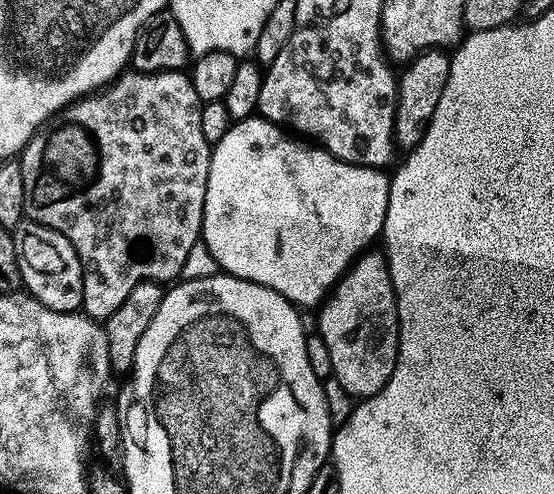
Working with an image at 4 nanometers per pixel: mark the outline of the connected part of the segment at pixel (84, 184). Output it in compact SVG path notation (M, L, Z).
M125 69L103 89L85 95L88 96L77 103L76 100L69 102L68 106L37 129L24 146L24 150L19 152L18 162L22 169L24 209L27 218L62 233L70 241L70 245L74 245L84 270L83 314L97 321L107 321L114 309L118 309L118 305L126 301L126 296L129 295L130 289L134 289L134 285L149 281L164 285L175 280L175 275L187 265L188 254L195 249L196 243L198 247L204 225L204 202L212 147L210 139L208 143L207 133L204 132L204 115L200 112L202 100L198 93L194 93L191 74L184 72L183 75L180 69Z

